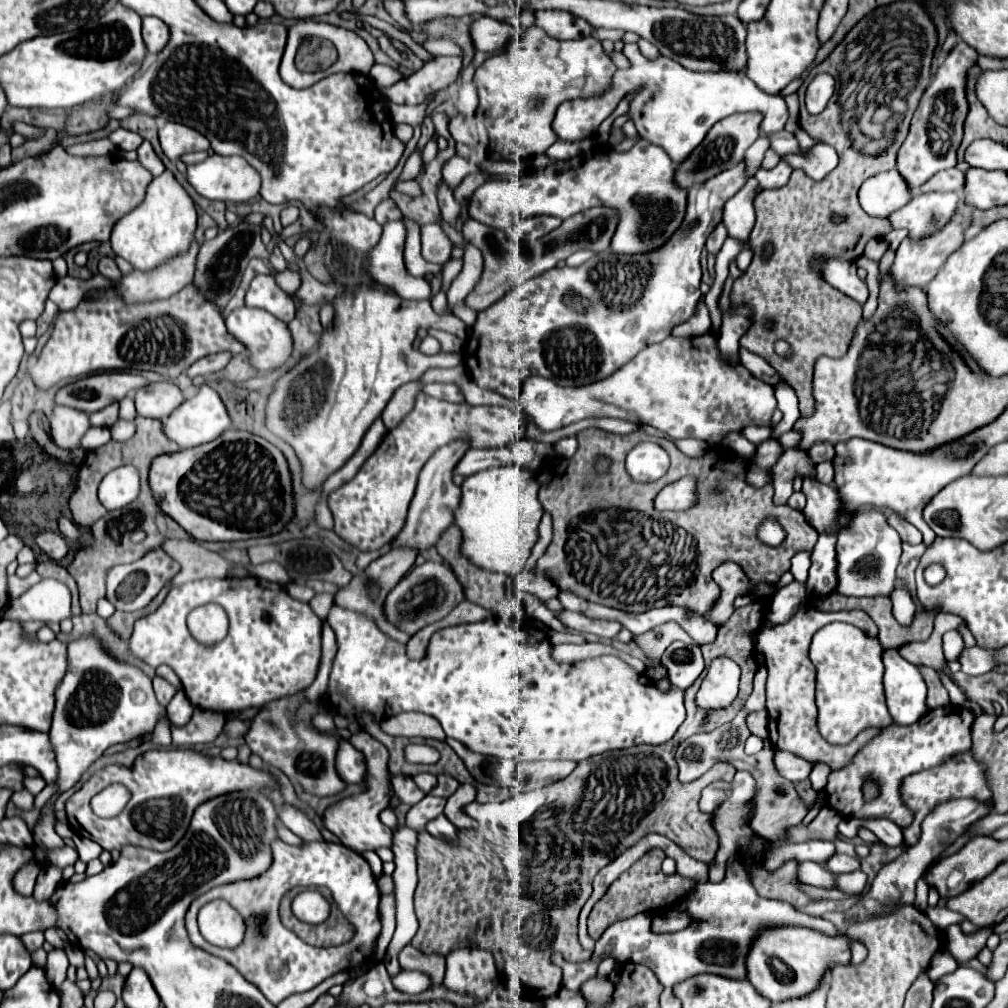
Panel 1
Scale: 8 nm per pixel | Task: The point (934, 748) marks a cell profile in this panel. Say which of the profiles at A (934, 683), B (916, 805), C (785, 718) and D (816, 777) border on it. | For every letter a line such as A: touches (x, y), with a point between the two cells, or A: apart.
A: touches (939, 707)
B: touches (914, 773)
C: touches (856, 750)
D: touches (826, 779)

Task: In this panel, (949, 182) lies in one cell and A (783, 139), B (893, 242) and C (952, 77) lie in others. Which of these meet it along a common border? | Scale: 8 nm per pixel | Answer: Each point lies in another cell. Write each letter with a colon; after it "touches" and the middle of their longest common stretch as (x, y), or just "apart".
A: apart
B: apart
C: touches (936, 173)

